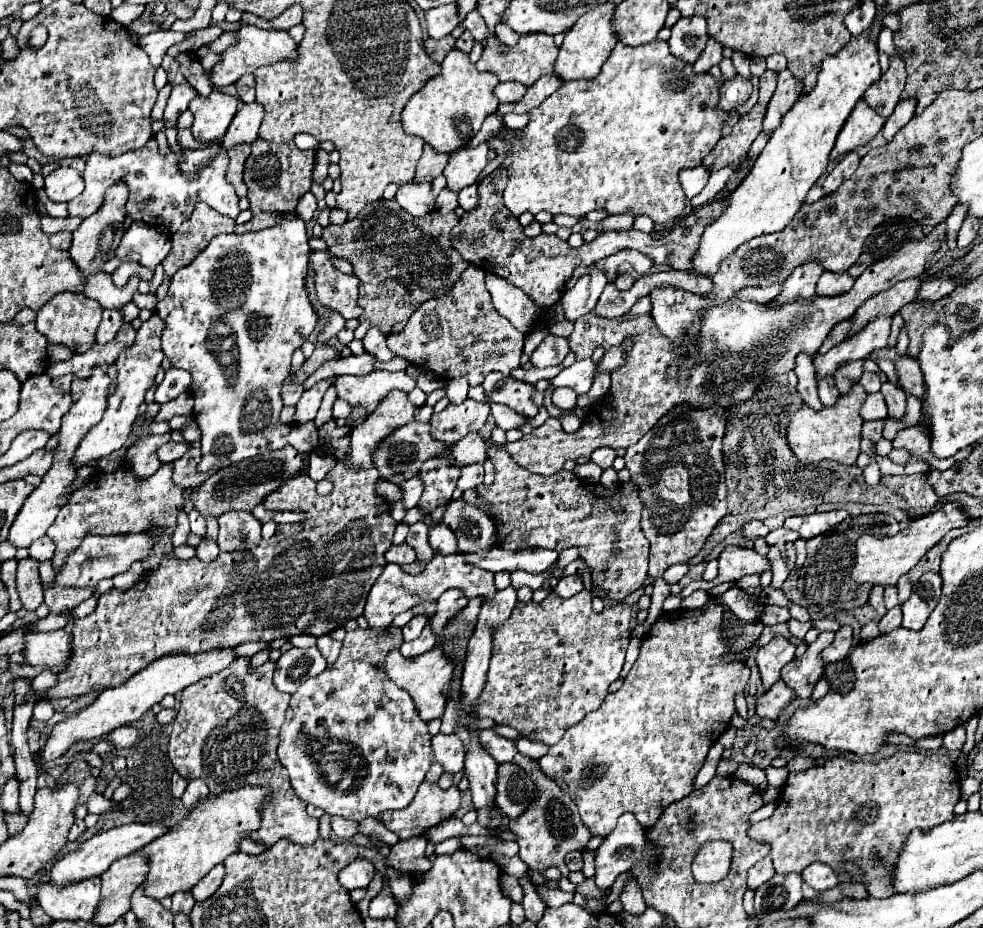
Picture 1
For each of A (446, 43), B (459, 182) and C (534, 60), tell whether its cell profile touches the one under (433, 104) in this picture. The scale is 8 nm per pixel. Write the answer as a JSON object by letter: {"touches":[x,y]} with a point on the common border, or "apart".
{"A":{"touches":[446,55]},"B":{"touches":[457,149]},"C":{"touches":[487,72]}}

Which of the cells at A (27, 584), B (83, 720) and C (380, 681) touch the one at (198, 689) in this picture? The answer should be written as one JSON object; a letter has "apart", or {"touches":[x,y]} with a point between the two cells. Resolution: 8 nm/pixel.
{"A":"apart","B":{"touches":[211,674]},"C":{"touches":[280,760]}}

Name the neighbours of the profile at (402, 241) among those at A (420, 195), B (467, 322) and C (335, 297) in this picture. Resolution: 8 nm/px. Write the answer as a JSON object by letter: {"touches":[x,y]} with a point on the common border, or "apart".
{"A":{"touches":[411,213]},"B":{"touches":[426,301]},"C":{"touches":[357,294]}}

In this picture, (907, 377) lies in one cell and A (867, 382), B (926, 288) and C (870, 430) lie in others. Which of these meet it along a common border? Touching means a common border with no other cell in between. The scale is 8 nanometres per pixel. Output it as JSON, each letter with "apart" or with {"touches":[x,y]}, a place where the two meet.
{"A":"apart","B":"apart","C":"apart"}

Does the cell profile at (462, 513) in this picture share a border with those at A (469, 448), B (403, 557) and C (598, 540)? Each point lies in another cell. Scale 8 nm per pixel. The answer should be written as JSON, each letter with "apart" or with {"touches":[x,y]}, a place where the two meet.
{"A":"apart","B":"apart","C":{"touches":[494,530]}}

